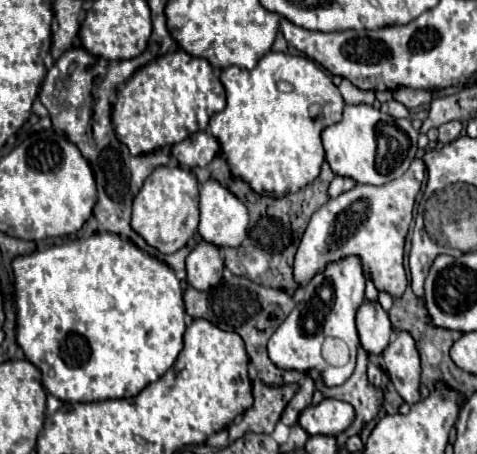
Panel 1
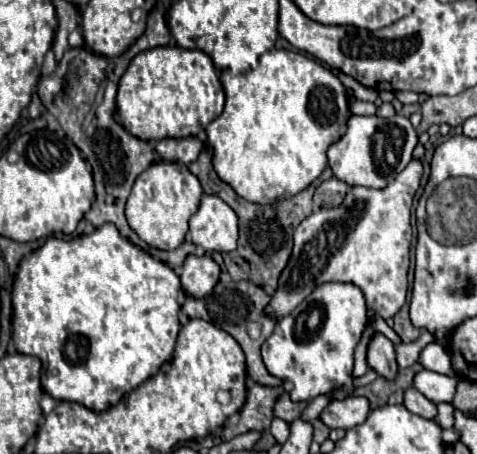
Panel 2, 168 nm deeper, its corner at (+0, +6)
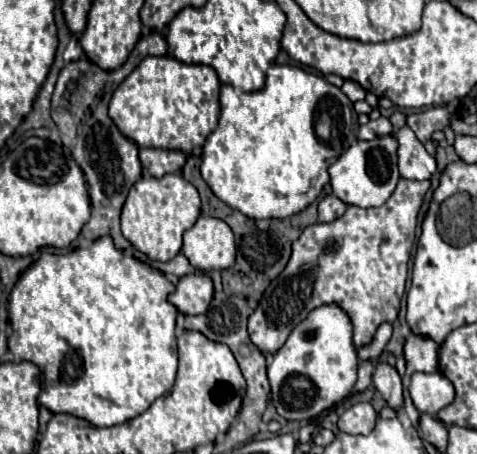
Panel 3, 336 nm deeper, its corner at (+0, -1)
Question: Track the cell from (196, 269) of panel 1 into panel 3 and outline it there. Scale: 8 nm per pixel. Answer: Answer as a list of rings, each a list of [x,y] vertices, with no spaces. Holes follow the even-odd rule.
[[[195,272],[191,276],[183,276],[177,284],[177,290],[173,296],[169,296],[169,302],[181,312],[181,314],[203,314],[209,308],[209,302],[213,298],[213,282],[201,272]]]

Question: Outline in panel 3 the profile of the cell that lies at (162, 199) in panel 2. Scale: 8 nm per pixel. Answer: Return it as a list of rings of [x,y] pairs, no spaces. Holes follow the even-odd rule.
[[[167,174],[163,178],[143,176],[129,190],[121,212],[123,236],[143,254],[153,260],[167,262],[181,252],[183,232],[189,230],[201,214],[201,200],[195,186],[183,180],[181,174]]]

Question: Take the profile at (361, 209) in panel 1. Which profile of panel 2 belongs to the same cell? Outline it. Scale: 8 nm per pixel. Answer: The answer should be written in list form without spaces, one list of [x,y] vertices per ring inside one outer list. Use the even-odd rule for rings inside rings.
[[[411,161],[387,187],[351,187],[339,207],[317,209],[303,219],[293,233],[293,253],[279,277],[279,287],[267,307],[275,319],[291,313],[319,283],[347,281],[361,287],[367,299],[369,317],[393,317],[405,303],[409,245],[411,245],[411,205],[423,163]]]

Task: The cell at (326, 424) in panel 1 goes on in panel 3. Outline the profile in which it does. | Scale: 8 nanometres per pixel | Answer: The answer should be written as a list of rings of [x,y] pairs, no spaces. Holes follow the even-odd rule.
[[[357,402],[339,416],[339,430],[347,434],[369,434],[375,428],[377,412],[367,402]]]

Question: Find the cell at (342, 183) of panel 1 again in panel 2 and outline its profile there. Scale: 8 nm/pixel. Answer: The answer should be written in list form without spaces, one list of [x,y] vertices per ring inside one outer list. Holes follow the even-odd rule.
[[[331,177],[317,187],[317,191],[313,195],[313,201],[315,201],[317,207],[337,207],[343,201],[347,191],[349,191],[349,185],[345,181],[339,181],[337,177]]]

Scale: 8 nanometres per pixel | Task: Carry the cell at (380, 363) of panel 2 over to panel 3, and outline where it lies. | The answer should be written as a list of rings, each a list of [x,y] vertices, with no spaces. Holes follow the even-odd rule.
[[[385,362],[377,364],[373,372],[373,384],[389,408],[393,408],[395,412],[403,408],[403,384],[401,384],[401,376],[393,366]]]

